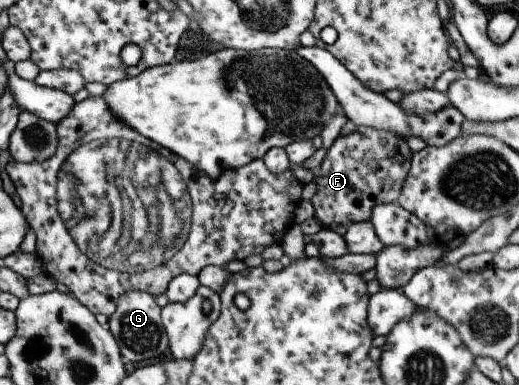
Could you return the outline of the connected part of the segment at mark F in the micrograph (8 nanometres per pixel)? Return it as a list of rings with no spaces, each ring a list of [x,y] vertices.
[[[357,126],[353,133],[340,135],[315,171],[317,191],[310,199],[314,216],[323,228],[350,226],[370,221],[375,205],[398,202],[410,168],[412,151],[407,140],[390,131]]]

